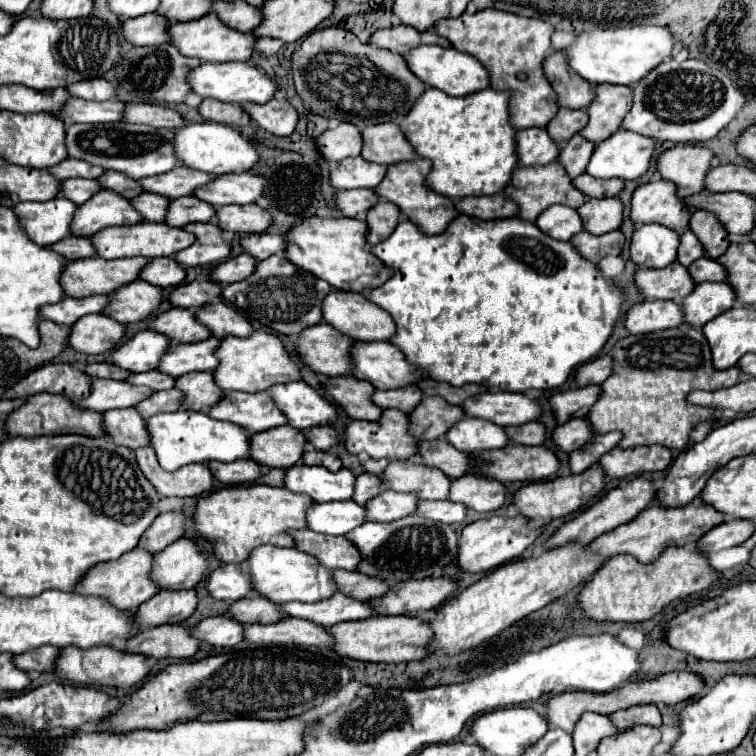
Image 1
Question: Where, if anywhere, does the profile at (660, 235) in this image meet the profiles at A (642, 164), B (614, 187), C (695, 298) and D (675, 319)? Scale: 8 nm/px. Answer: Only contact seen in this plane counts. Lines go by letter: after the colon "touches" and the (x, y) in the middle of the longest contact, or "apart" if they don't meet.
A: apart
B: apart
C: apart
D: apart

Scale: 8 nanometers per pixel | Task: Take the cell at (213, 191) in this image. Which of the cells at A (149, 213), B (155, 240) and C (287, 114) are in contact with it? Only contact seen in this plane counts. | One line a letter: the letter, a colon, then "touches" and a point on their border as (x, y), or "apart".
A: apart
B: apart
C: apart

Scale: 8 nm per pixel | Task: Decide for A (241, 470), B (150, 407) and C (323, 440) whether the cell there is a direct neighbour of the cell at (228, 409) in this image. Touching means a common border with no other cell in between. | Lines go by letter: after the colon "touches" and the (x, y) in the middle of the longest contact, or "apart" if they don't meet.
A: apart
B: apart
C: apart

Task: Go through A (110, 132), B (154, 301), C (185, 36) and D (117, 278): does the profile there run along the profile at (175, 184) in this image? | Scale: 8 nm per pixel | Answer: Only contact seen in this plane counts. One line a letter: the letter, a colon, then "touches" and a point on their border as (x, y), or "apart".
A: touches (160, 174)
B: apart
C: apart
D: apart

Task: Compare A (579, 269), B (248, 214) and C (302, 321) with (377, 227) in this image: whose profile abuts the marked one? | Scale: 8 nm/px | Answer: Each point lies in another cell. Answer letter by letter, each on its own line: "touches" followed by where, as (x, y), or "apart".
A: touches (389, 236)
B: apart
C: apart

